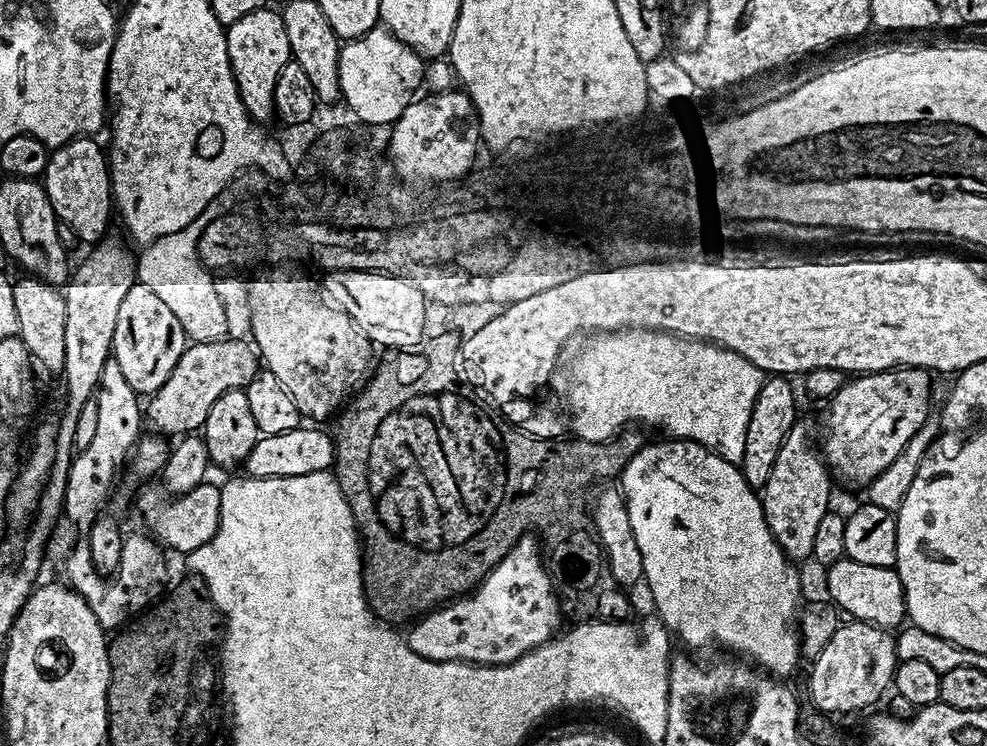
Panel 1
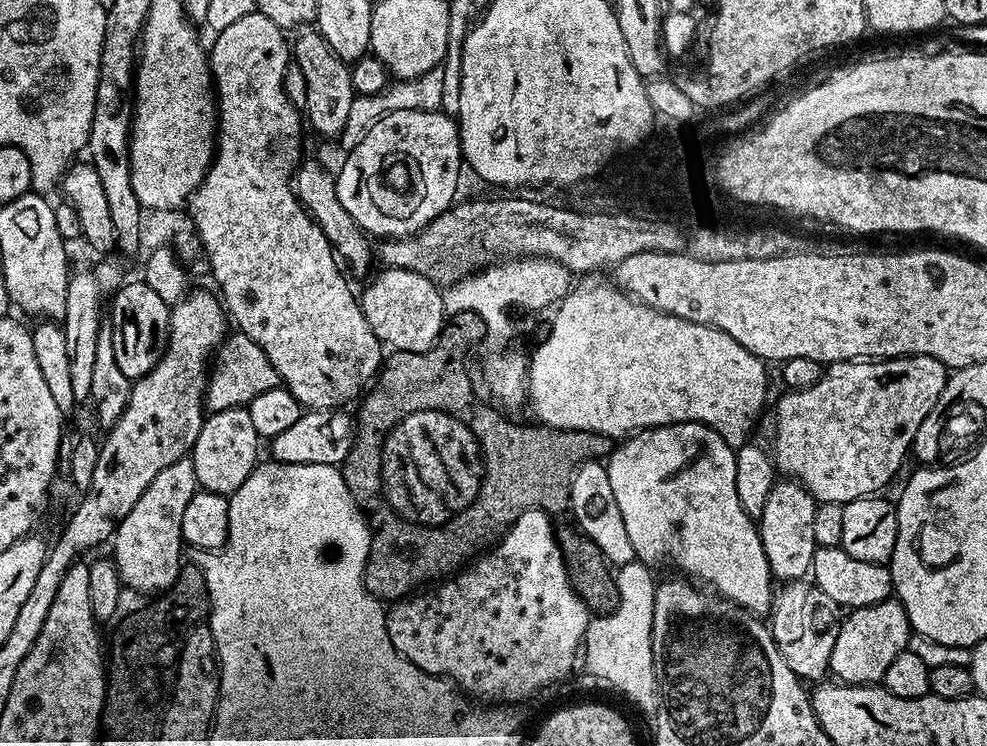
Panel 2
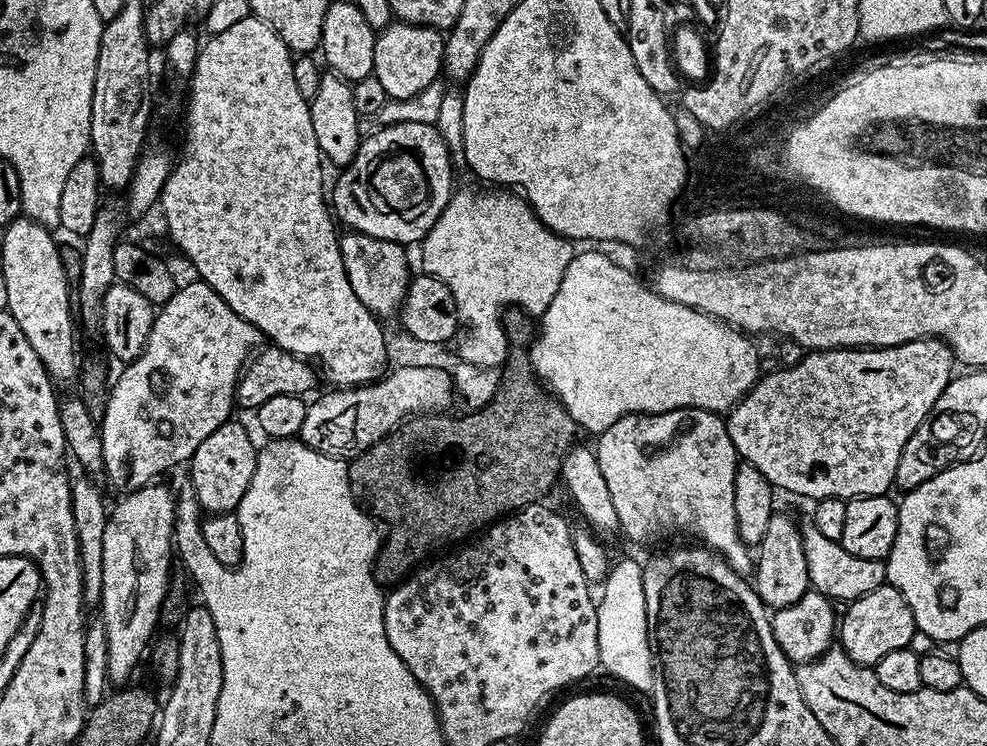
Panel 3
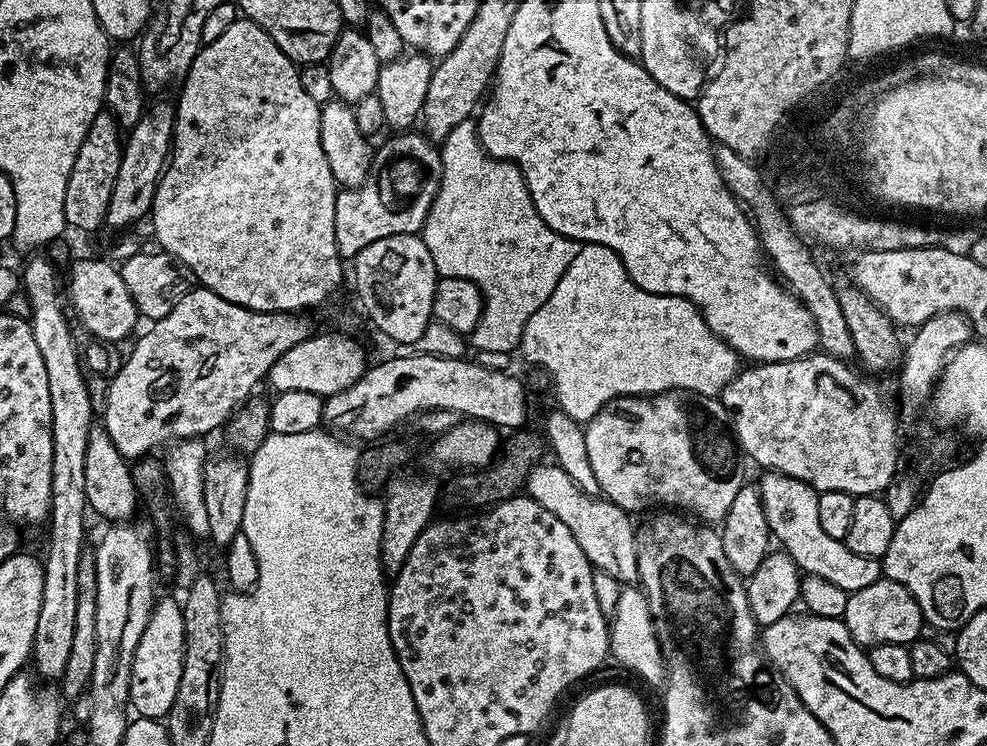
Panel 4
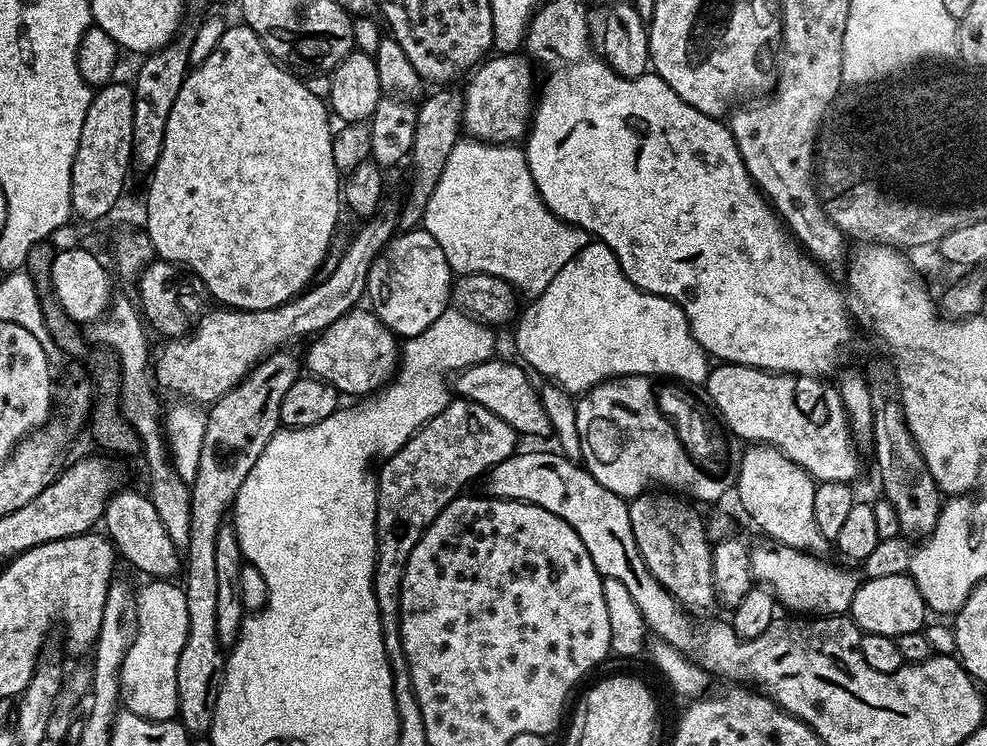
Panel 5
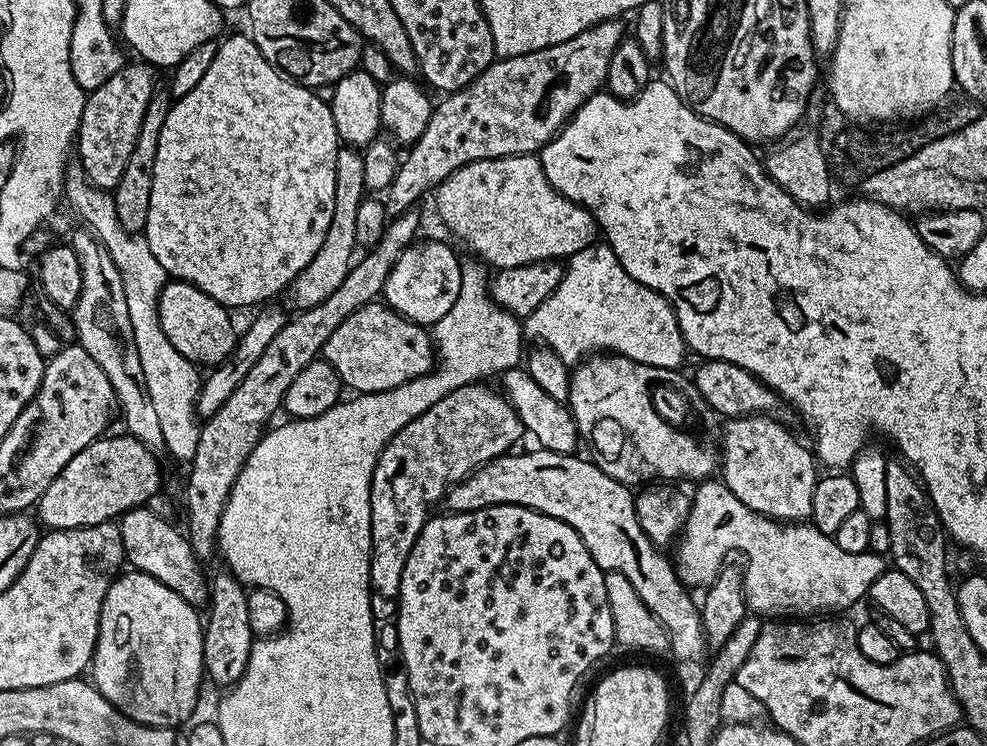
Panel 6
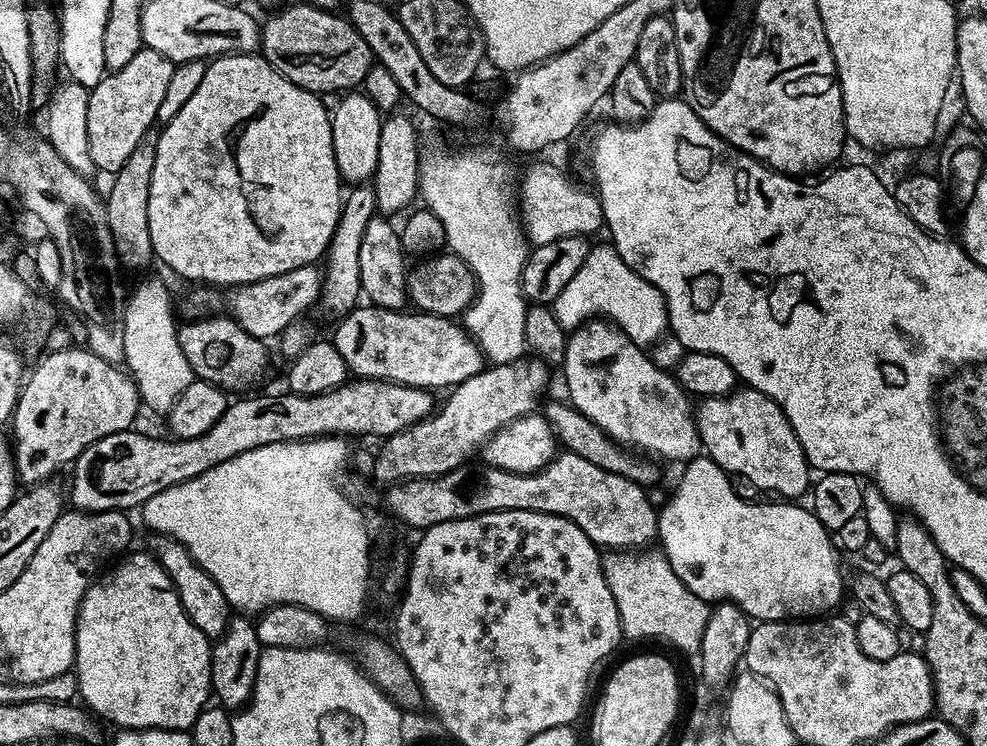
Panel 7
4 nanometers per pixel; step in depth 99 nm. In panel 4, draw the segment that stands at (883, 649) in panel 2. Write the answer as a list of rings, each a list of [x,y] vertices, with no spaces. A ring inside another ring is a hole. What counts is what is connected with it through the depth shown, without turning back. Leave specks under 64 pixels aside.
[[[881,578],[874,586],[866,586],[866,590],[851,593],[844,601],[842,617],[845,626],[850,630],[854,642],[870,649],[875,644],[906,644],[921,639],[926,621],[918,602],[898,582]]]

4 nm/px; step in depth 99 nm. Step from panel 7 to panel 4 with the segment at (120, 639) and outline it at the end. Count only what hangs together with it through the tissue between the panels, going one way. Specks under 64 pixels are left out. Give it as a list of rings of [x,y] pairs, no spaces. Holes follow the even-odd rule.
[[[160,602],[153,603],[152,617],[146,622],[146,630],[142,630],[142,642],[138,642],[138,650],[134,650],[134,666],[130,670],[130,704],[143,719],[163,719],[174,704],[178,676],[178,624],[173,620],[164,616]]]

